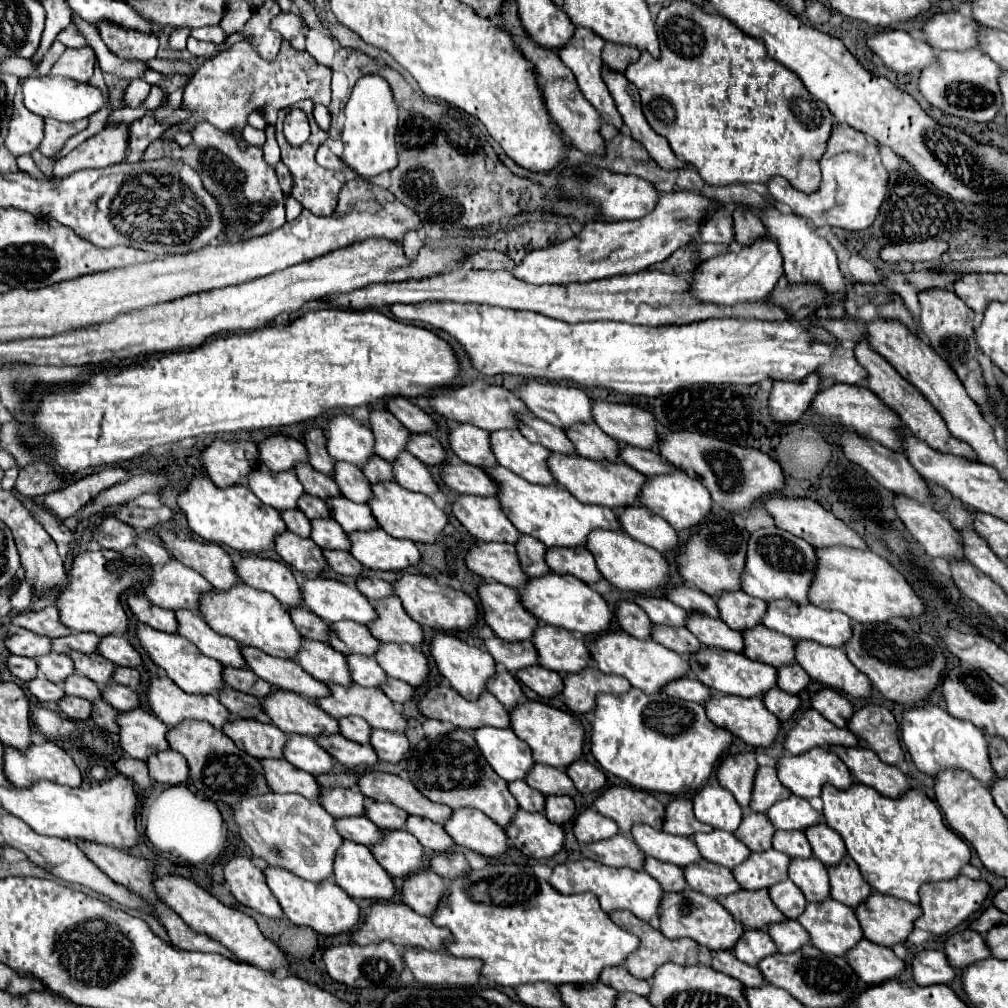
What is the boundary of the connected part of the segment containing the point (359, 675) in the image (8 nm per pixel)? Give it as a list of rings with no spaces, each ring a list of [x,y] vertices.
[[[347,656],[347,660],[349,660],[349,670],[353,672],[353,680],[359,686],[379,688],[389,678],[383,672],[383,668],[377,664],[375,658],[369,658],[369,656]]]

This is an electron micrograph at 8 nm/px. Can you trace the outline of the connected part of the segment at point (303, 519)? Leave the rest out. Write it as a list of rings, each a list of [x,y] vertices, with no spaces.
[[[297,510],[297,512],[281,512],[281,516],[283,516],[289,532],[293,532],[297,536],[303,536],[303,538],[311,536],[311,522],[301,510]]]

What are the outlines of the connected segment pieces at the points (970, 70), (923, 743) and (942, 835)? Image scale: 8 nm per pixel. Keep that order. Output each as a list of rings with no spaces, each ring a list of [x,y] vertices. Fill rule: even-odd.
[[[971,48],[963,52],[939,52],[937,64],[925,68],[919,76],[919,90],[925,100],[947,114],[955,114],[975,122],[991,122],[1003,106],[1003,96],[999,90],[1001,66],[993,62],[981,48]]]
[[[931,702],[913,706],[903,714],[901,740],[907,746],[915,766],[929,776],[937,776],[943,770],[965,770],[987,788],[991,788],[997,780],[989,758],[989,744],[985,742],[985,736],[979,732],[979,728],[949,716]]]
[[[855,784],[849,788],[849,792],[837,792],[837,788],[825,786],[825,792],[821,794],[823,800],[823,816],[825,822],[841,834],[849,856],[859,864],[863,878],[869,882],[869,886],[875,892],[907,900],[911,904],[919,904],[919,888],[927,882],[939,882],[939,880],[953,880],[959,876],[961,868],[969,864],[971,850],[965,844],[965,840],[955,834],[947,824],[943,822],[943,816],[939,808],[919,790],[905,792],[899,800],[881,796],[875,792],[875,788],[869,788],[865,784]]]

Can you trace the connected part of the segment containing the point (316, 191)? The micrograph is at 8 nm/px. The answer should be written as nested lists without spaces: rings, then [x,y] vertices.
[[[301,100],[295,104],[295,108],[301,108],[307,118],[309,118],[309,124],[311,124],[311,136],[309,140],[301,146],[301,148],[293,148],[287,144],[285,136],[283,136],[283,118],[285,114],[291,110],[291,108],[285,108],[279,112],[279,118],[277,118],[277,124],[275,124],[275,136],[278,142],[279,148],[281,148],[281,160],[283,164],[291,170],[291,176],[293,176],[293,190],[291,190],[291,196],[303,204],[303,208],[311,210],[315,216],[333,216],[335,208],[337,208],[337,200],[339,200],[339,192],[341,188],[345,186],[345,176],[343,172],[333,172],[333,170],[325,170],[321,168],[317,162],[315,162],[315,154],[317,154],[317,148],[327,142],[329,134],[325,130],[321,130],[313,118],[313,100]]]

